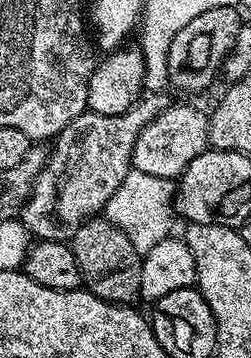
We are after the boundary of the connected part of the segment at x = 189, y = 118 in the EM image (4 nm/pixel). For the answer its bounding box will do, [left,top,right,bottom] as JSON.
[131,104,209,179]

